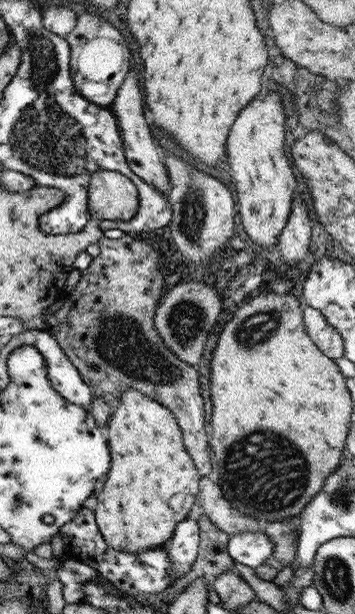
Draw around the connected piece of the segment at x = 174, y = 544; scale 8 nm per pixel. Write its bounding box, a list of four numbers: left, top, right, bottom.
[166,515,199,585]

